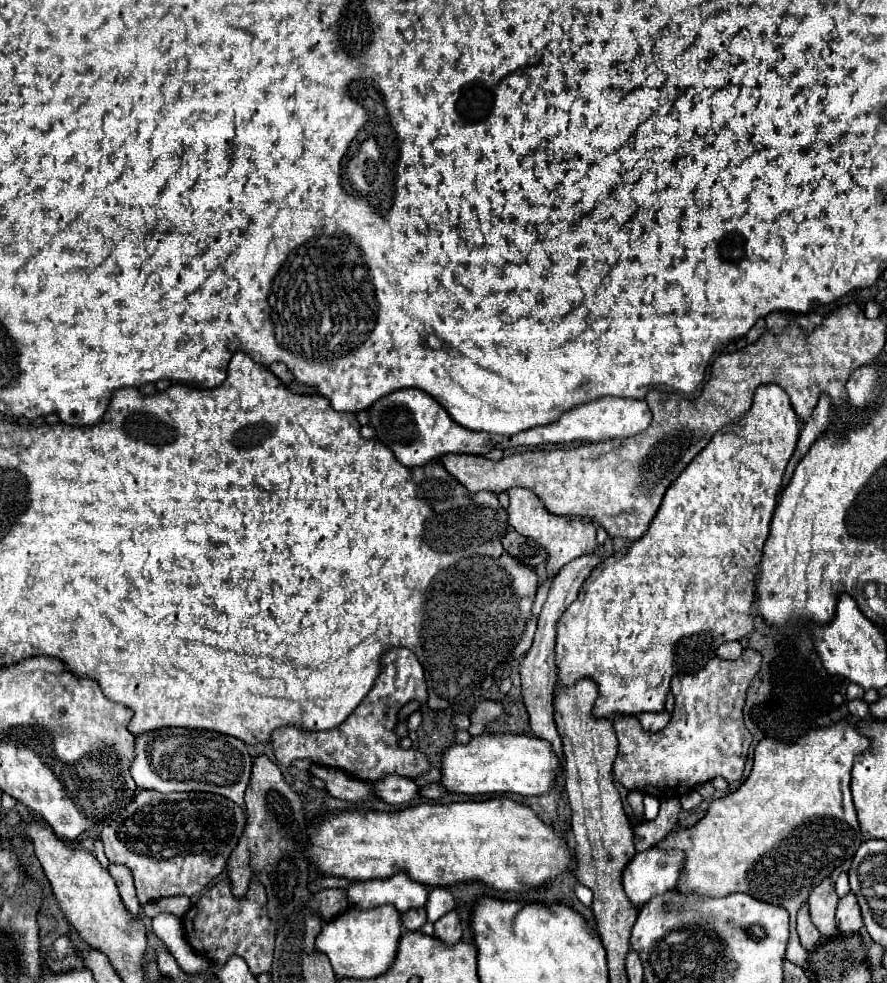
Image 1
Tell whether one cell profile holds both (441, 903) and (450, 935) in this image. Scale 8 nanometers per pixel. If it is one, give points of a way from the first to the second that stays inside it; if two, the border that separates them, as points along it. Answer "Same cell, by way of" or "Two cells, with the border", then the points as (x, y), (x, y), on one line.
Two cells, with the border (434, 923), (436, 923), (440, 918), (442, 918), (444, 914), (450, 913), (452, 910), (455, 910)

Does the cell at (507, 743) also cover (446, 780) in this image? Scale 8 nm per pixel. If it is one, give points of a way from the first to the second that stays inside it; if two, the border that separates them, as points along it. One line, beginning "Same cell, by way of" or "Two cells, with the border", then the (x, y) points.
Same cell, by way of (508, 743), (499, 762)

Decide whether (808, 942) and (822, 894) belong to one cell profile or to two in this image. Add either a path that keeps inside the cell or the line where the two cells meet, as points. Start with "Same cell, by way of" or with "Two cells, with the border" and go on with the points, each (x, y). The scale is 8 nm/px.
Two cells, with the border (807, 901), (812, 922), (820, 931), (820, 934), (825, 937)

